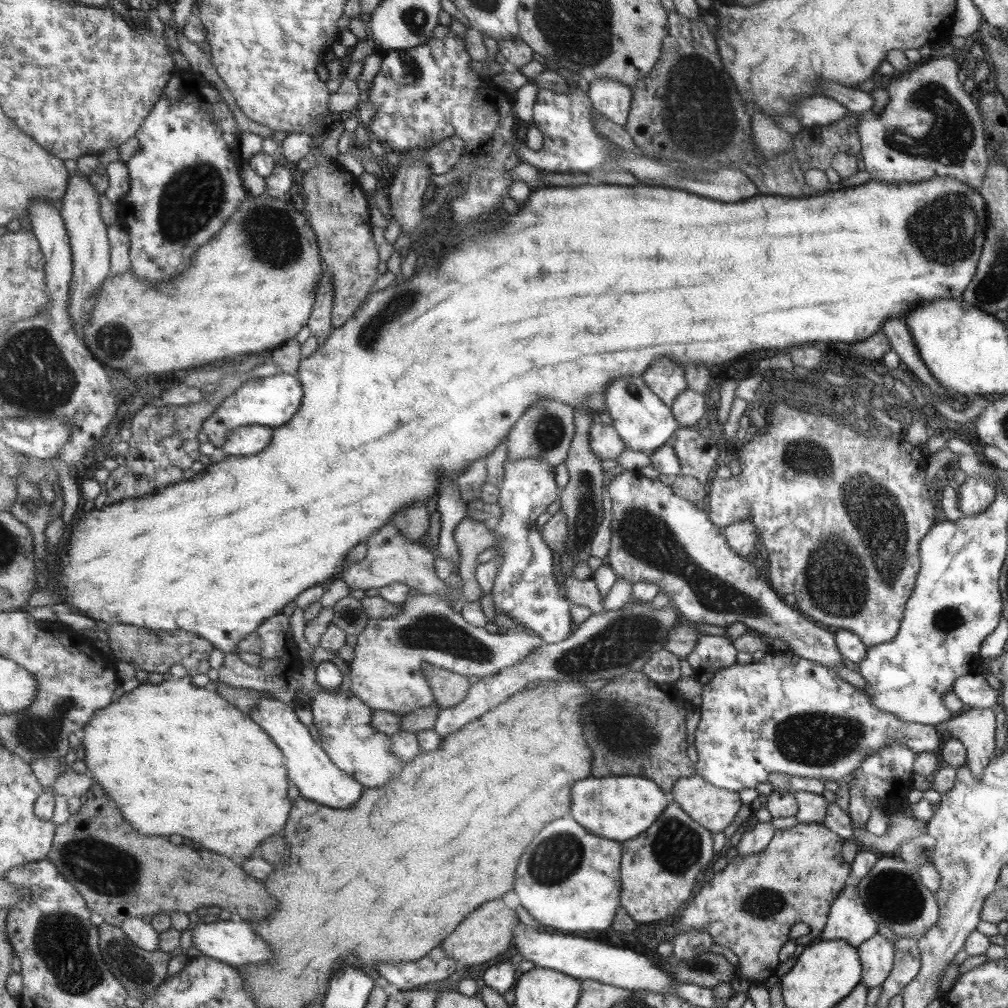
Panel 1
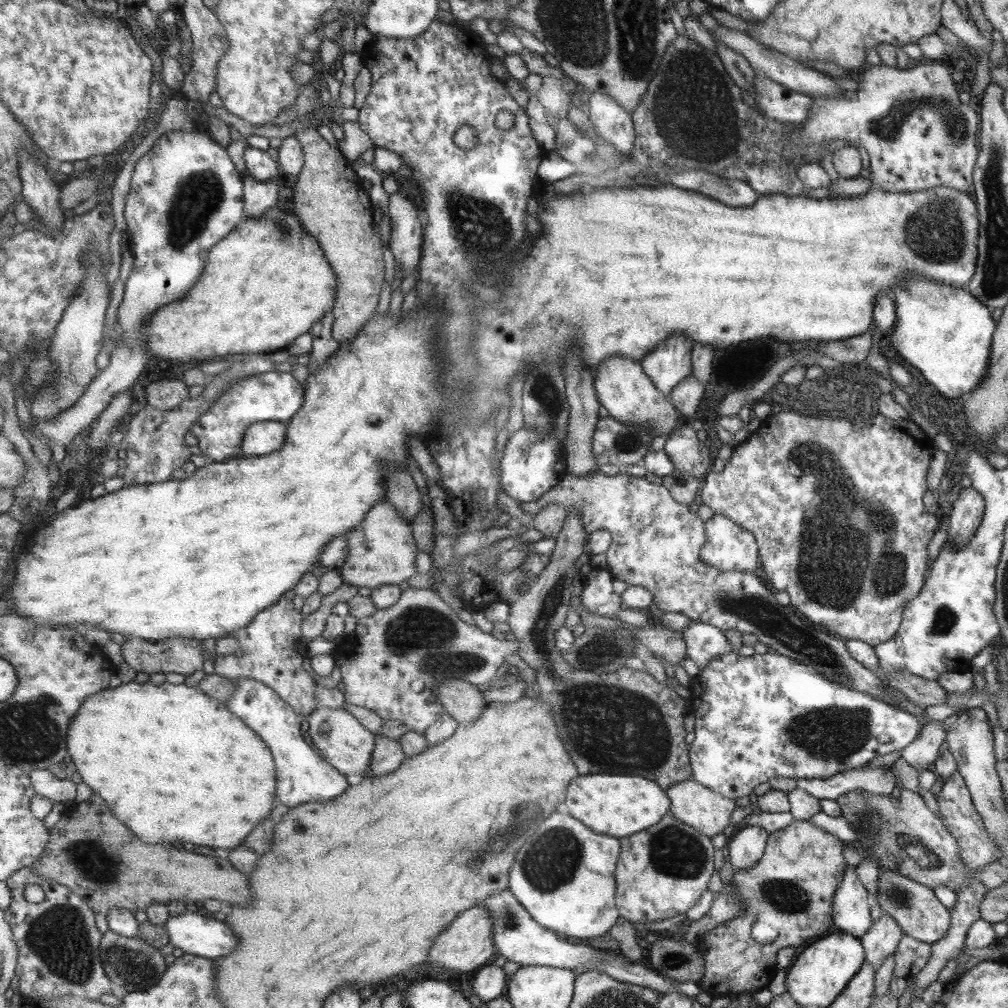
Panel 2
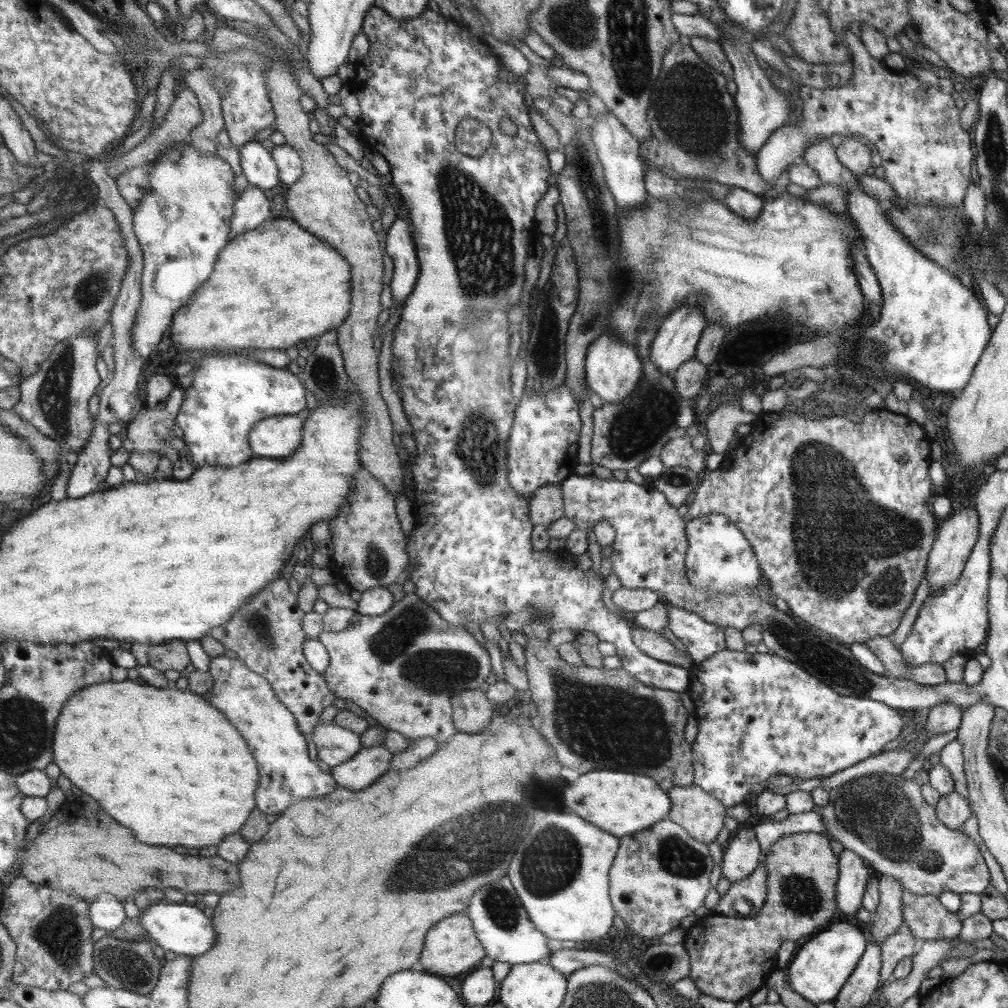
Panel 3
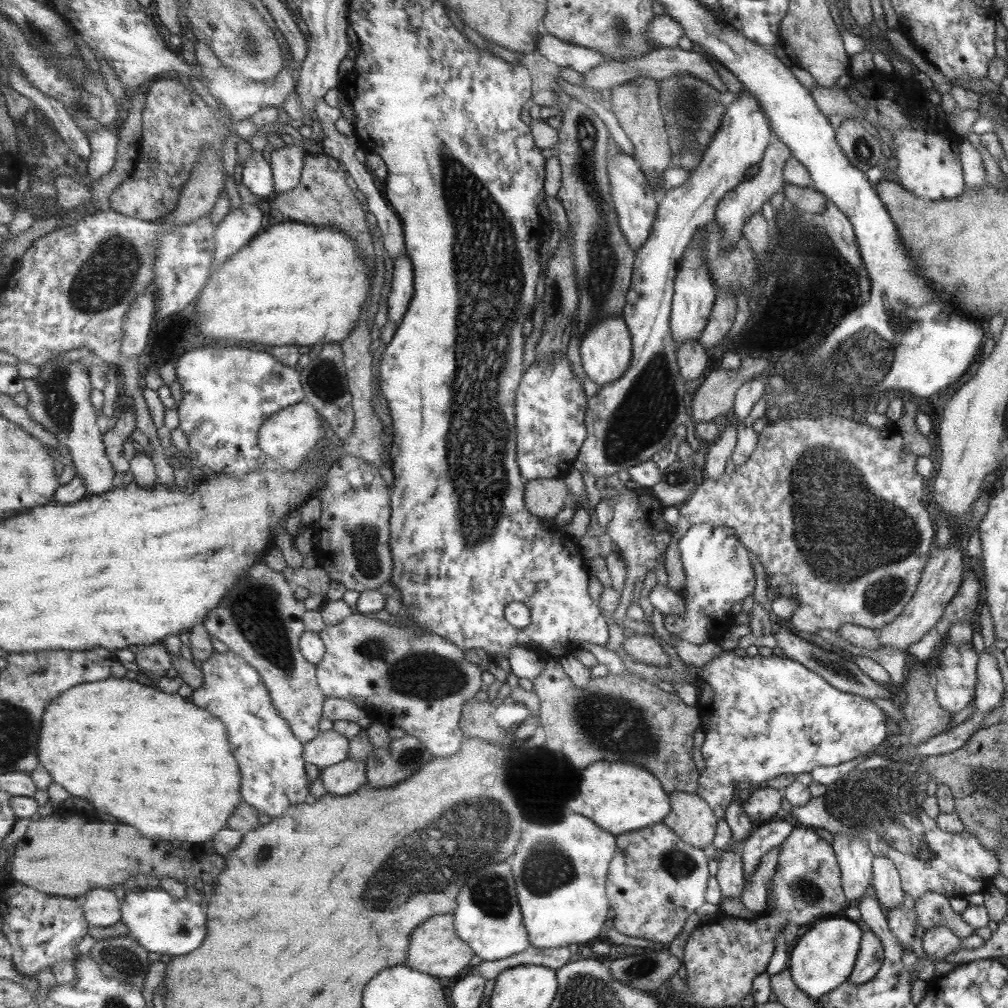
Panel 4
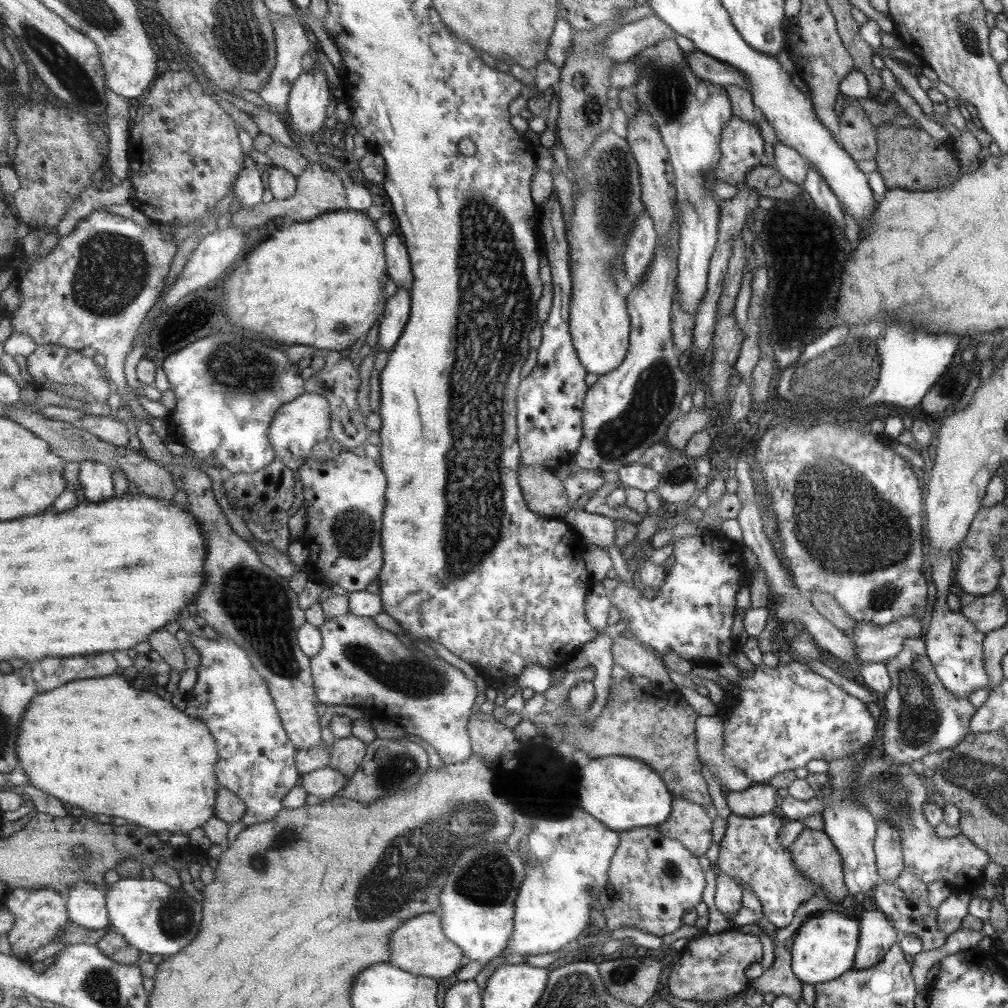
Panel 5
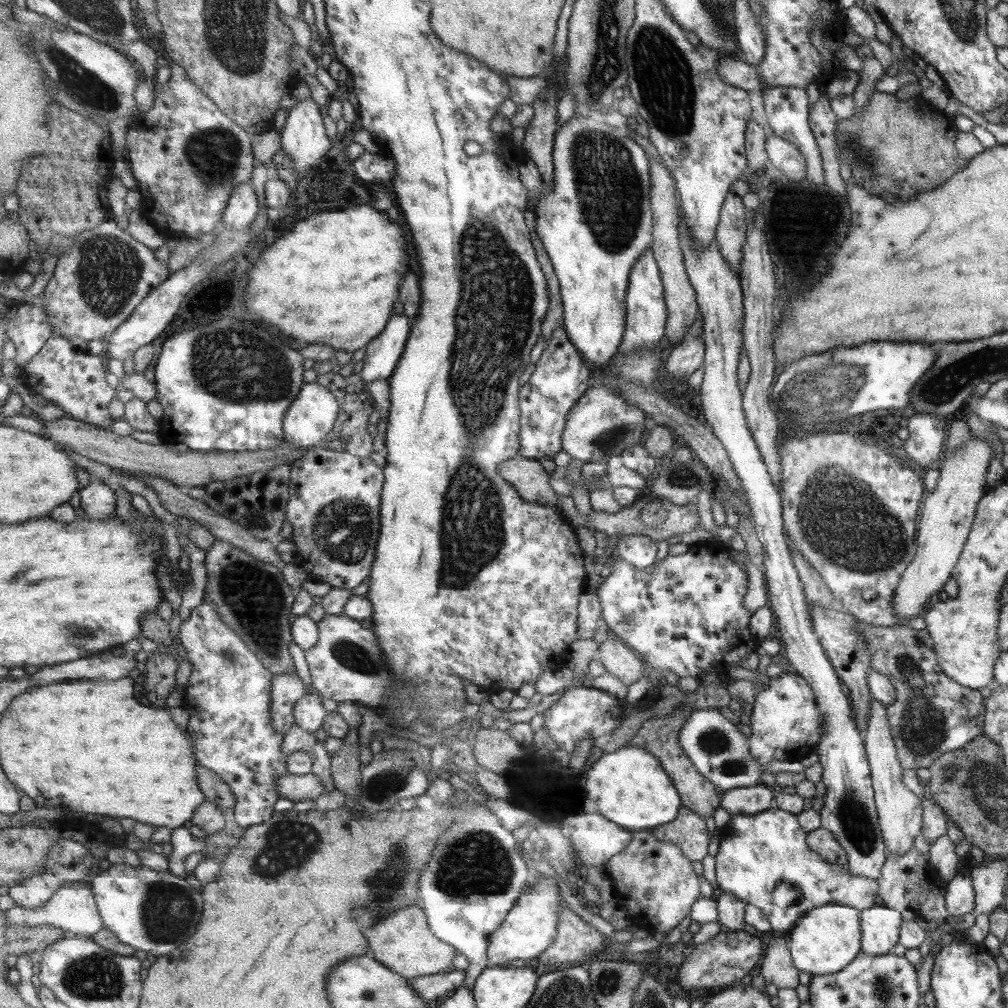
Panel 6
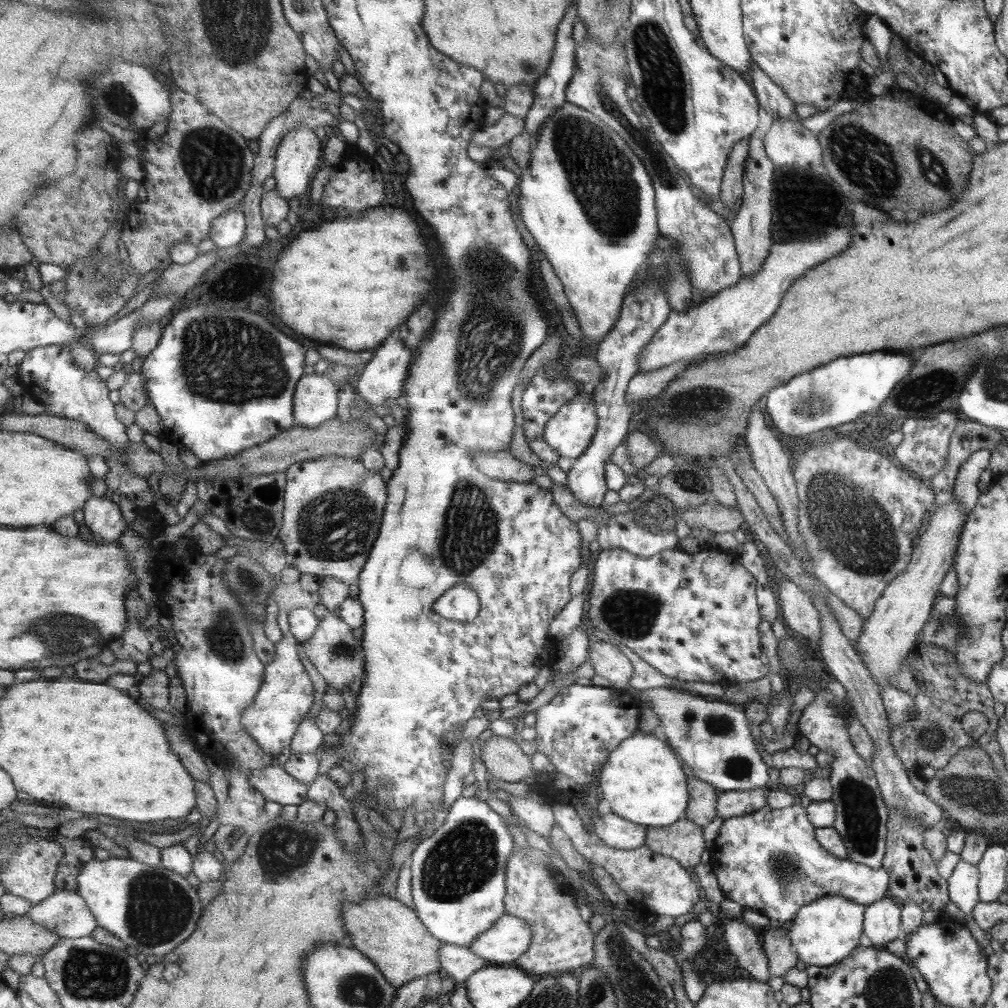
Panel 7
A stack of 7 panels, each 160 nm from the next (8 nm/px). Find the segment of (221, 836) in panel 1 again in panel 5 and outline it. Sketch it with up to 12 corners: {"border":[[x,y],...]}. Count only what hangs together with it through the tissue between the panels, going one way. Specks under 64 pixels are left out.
{"border":[[121,674],[35,696],[29,785],[205,828],[218,744]]}

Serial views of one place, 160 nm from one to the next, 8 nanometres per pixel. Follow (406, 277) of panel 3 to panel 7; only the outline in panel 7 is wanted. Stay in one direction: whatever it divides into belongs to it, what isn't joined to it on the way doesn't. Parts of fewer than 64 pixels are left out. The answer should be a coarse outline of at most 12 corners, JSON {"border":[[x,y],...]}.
{"border":[[394,334],[356,383],[372,407],[401,402],[411,360]]}

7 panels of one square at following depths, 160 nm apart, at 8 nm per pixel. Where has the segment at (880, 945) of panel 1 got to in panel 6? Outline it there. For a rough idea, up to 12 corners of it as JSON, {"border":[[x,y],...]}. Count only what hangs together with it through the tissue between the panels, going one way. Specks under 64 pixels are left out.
{"border":[[870,696],[862,739],[887,852],[922,831],[921,798],[903,769],[885,707]]}

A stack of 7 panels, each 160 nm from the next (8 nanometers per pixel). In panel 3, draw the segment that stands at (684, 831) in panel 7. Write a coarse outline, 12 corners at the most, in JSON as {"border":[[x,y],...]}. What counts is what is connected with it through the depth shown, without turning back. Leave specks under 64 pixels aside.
{"border":[[694,785],[674,787],[669,821],[695,841],[715,841],[722,802]]}

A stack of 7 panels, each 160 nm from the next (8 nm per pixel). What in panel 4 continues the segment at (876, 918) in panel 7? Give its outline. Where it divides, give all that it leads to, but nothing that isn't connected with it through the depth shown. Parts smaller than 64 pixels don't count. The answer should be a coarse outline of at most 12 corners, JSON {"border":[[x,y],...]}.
{"border":[[865,929],[848,982],[869,982],[881,970],[884,948]]}

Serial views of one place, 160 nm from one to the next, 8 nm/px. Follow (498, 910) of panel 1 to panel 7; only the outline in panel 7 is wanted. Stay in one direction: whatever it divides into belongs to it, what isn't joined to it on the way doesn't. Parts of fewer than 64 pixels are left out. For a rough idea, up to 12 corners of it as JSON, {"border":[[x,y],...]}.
{"border":[[403,902],[343,904],[349,945],[397,990],[438,972],[441,941]]}

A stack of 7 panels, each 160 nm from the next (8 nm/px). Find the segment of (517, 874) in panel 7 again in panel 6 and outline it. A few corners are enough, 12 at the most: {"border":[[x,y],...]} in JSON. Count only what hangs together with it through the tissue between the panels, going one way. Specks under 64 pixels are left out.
{"border":[[558,900],[558,931],[536,956],[543,966],[573,964],[597,950],[603,934]]}

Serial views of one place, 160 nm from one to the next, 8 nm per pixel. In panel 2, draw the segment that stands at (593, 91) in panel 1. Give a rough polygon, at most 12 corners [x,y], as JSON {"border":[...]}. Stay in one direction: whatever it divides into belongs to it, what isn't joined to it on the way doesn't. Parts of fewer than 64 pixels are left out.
{"border":[[603,92],[587,107],[596,136],[629,157],[630,113]]}

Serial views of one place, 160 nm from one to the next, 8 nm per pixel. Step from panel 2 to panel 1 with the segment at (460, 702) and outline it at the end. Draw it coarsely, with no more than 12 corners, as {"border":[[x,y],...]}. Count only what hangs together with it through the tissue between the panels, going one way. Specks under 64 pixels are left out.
{"border":[[427,664],[426,680],[439,709],[459,704],[467,677]]}

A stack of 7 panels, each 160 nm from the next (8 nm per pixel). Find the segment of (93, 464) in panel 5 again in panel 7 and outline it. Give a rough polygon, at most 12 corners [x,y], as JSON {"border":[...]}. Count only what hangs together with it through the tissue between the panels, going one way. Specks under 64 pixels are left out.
{"border":[[88,500],[84,524],[93,536],[117,542],[129,525],[118,502]]}

